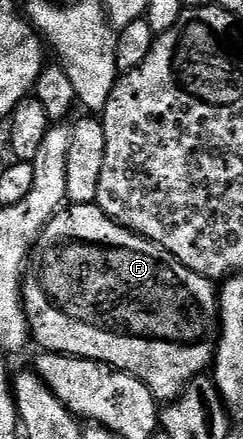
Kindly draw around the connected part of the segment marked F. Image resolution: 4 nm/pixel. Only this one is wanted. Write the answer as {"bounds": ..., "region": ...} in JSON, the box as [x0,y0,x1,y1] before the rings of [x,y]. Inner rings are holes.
{"bounds":[22,203,218,402],"region":[[[95,203],[65,206],[53,216],[51,222],[44,227],[42,234],[36,239],[36,247],[32,249],[30,263],[27,265],[22,281],[22,291],[24,317],[28,319],[28,330],[31,339],[37,340],[41,344],[41,349],[58,352],[65,356],[78,356],[82,360],[97,360],[100,364],[108,364],[117,372],[125,372],[142,381],[151,390],[157,401],[171,402],[175,400],[195,376],[207,373],[213,363],[218,336],[216,329],[218,292],[213,281],[207,280],[205,276],[194,274],[194,270],[182,266],[182,262],[178,262],[178,258],[174,258],[166,249],[150,242],[145,236],[137,236],[135,232],[131,232],[121,224],[116,224]]]}

